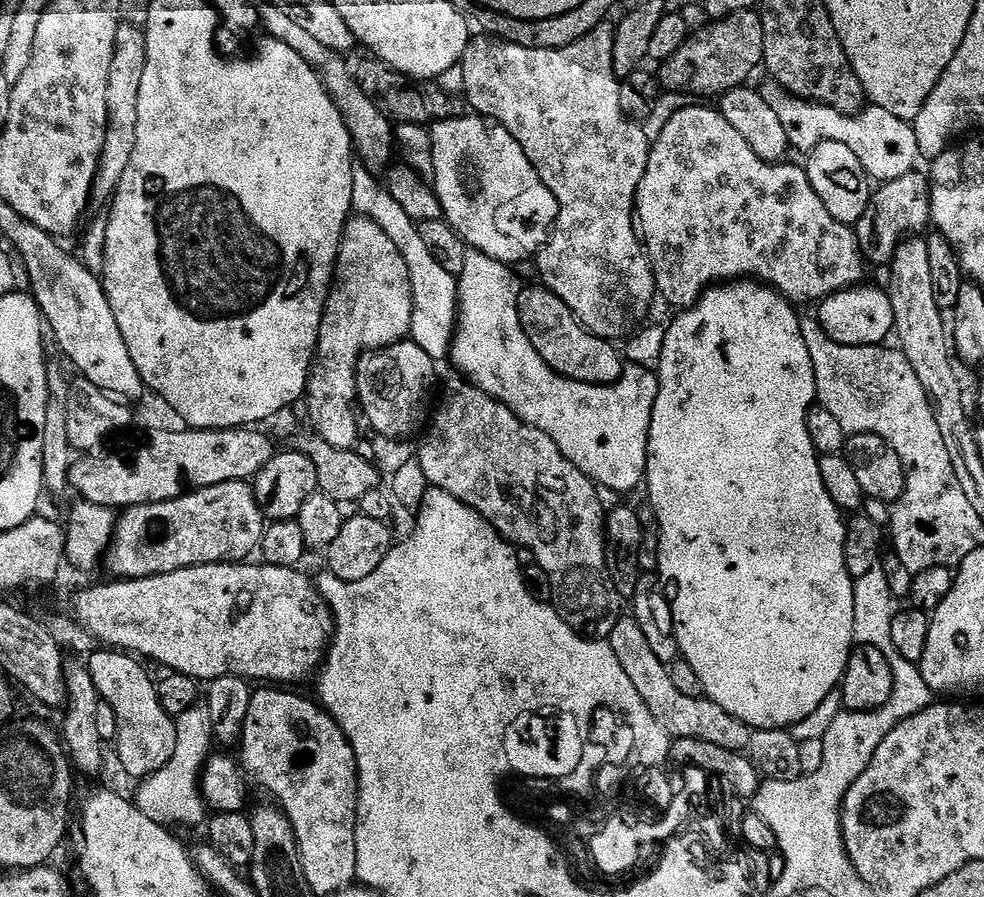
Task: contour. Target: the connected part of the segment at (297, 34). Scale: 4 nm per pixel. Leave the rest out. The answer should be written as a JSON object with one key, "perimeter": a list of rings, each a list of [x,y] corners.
{"perimeter":[[[270,2],[259,5],[260,24],[265,28],[267,35],[278,42],[286,42],[290,50],[294,50],[304,61],[316,71],[320,81],[324,84],[324,89],[332,95],[332,101],[338,106],[342,118],[347,122],[348,133],[351,134],[352,147],[355,157],[359,160],[361,167],[373,174],[383,173],[390,165],[390,160],[396,148],[394,128],[390,120],[382,115],[377,107],[363,94],[361,87],[356,82],[353,65],[347,64],[345,57],[338,52],[331,52],[326,46],[314,42],[302,26],[298,26],[287,16],[278,10]]]}

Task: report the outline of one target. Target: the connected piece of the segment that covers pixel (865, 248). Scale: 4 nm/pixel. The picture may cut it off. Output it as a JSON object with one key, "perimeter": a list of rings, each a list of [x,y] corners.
{"perimeter":[[[920,170],[912,171],[902,178],[895,178],[888,183],[881,183],[869,195],[868,205],[862,218],[854,225],[857,246],[869,261],[876,264],[891,265],[892,255],[905,238],[915,237],[932,219],[928,178]]]}

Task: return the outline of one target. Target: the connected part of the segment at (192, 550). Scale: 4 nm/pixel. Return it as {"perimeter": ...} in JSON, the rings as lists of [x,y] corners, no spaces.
{"perimeter":[[[210,486],[182,494],[177,500],[161,504],[143,504],[129,508],[117,519],[116,530],[107,546],[106,564],[116,578],[144,580],[167,572],[177,572],[195,564],[223,564],[244,562],[257,551],[266,521],[256,504],[256,493],[248,486]]]}

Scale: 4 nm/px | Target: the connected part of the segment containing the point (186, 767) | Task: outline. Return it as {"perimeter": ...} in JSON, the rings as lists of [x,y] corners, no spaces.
{"perimeter":[[[184,738],[177,739],[174,746],[174,758],[162,770],[152,776],[143,777],[140,789],[134,795],[135,803],[152,820],[158,820],[168,826],[172,824],[200,824],[206,820],[206,805],[202,795],[202,773],[206,756],[192,749],[192,744]]]}

